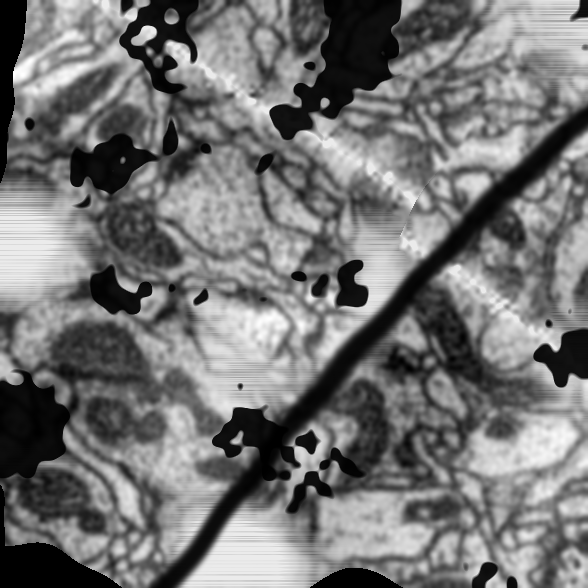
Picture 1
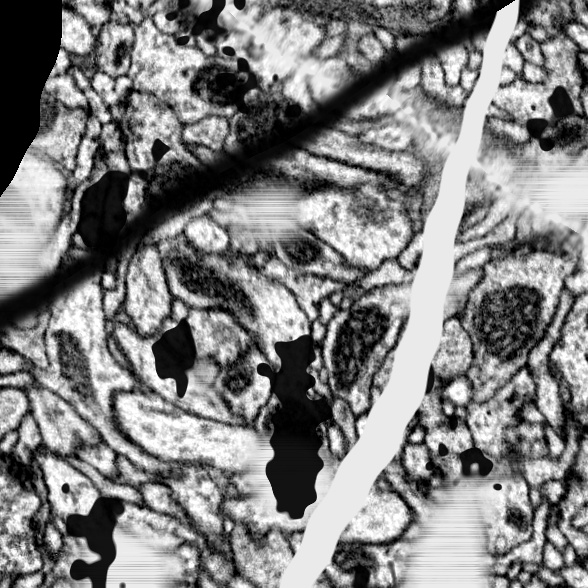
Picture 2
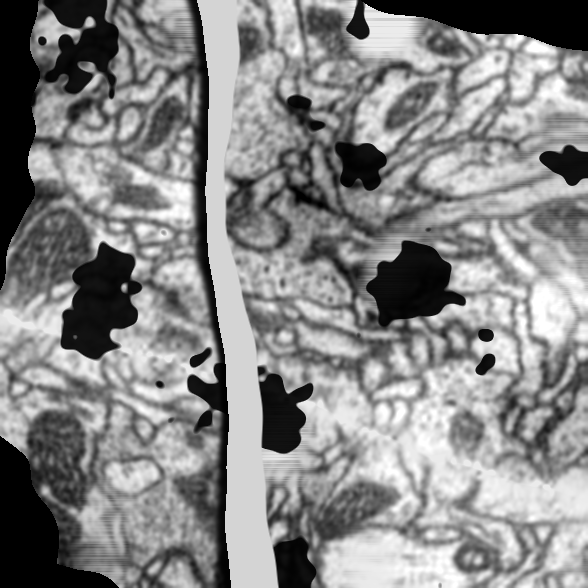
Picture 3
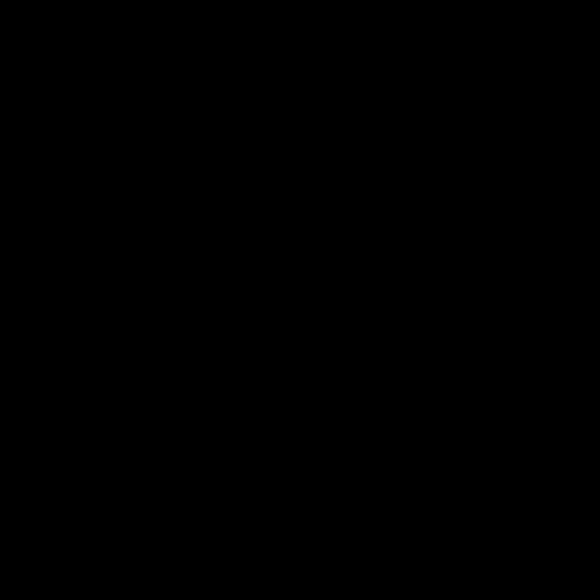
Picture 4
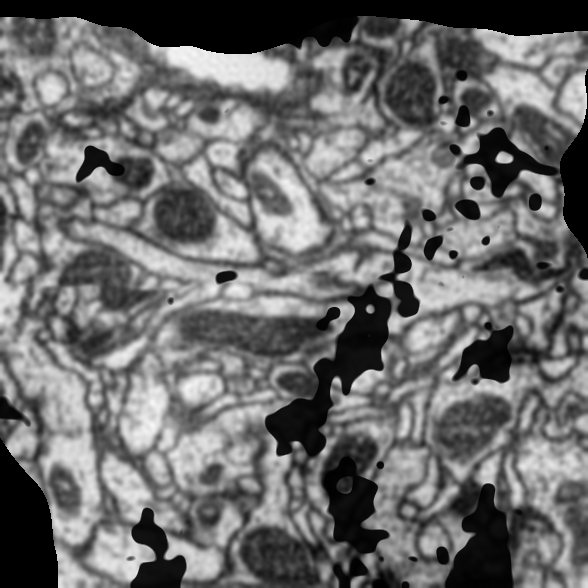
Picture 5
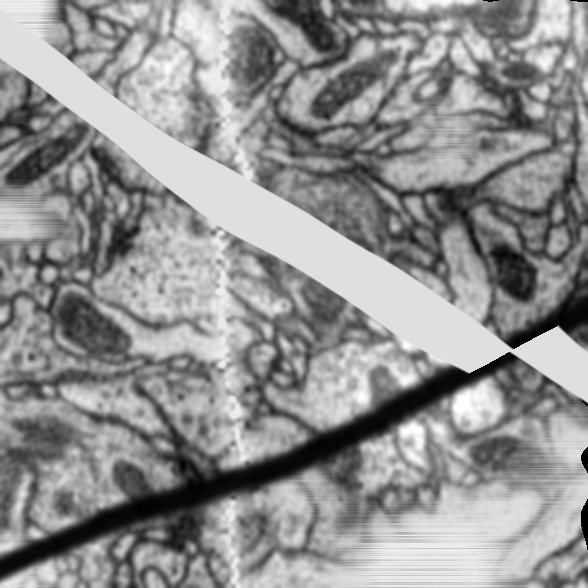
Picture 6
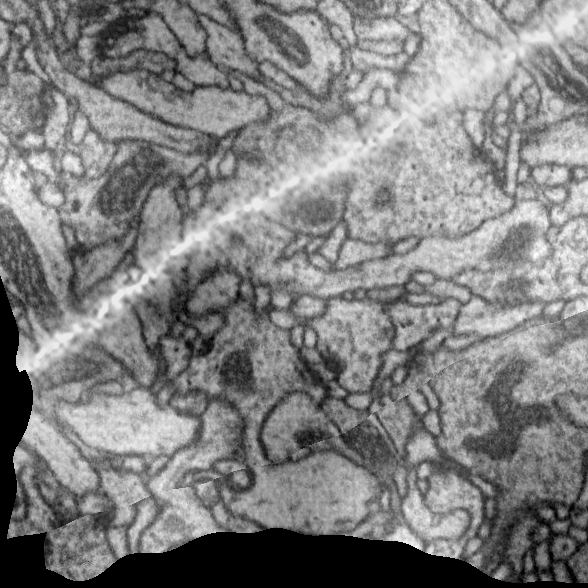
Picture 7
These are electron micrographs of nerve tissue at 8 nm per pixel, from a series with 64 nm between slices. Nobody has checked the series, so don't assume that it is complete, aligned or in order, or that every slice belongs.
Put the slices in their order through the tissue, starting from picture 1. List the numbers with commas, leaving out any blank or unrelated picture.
1, 6, 7, 3, 5, 2

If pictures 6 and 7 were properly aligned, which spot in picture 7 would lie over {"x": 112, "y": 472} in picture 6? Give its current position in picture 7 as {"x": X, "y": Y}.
{"x": 537, "y": 363}

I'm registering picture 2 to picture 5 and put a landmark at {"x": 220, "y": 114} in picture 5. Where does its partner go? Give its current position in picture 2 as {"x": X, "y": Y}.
{"x": 295, "y": 16}

